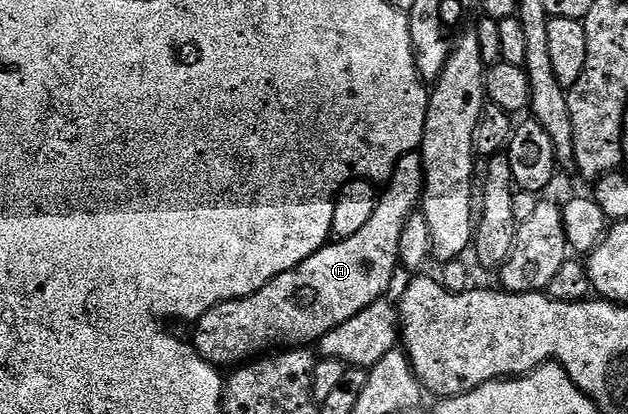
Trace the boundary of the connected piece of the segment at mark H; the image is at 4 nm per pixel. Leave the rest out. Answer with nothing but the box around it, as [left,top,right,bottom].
[192,151,426,367]

